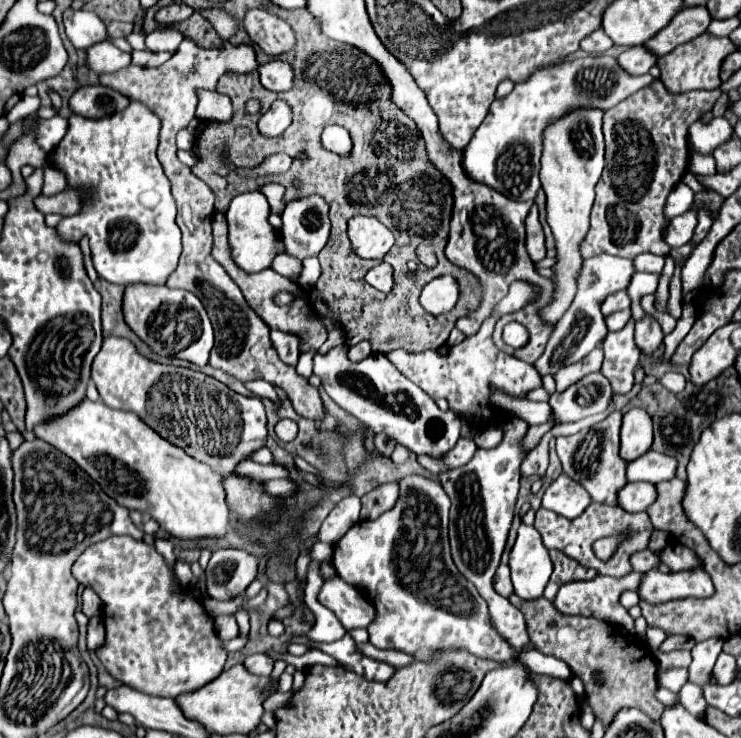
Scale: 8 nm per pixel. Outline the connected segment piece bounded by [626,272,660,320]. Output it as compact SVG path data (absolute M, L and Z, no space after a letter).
M636 272L636 274L632 276L626 292L628 292L630 300L632 300L632 314L634 314L636 320L644 316L644 310L642 310L642 306L640 306L642 296L656 292L658 278L660 278L660 274L648 274L648 272Z

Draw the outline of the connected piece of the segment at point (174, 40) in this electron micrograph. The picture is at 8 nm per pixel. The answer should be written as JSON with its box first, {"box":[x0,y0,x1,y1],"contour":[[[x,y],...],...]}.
{"box":[142,26,182,67],"contour":[[[166,26],[166,28],[158,28],[154,30],[152,34],[146,36],[146,48],[152,50],[152,52],[160,53],[150,53],[150,54],[160,54],[154,62],[158,66],[142,66],[142,67],[159,67],[170,59],[174,52],[174,48],[182,42],[182,34],[178,32],[176,26]]]}

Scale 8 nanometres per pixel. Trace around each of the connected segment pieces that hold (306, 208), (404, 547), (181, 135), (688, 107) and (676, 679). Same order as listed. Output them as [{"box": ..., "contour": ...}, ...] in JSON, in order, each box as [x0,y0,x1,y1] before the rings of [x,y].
[{"box":[282,196,328,260],"contour":[[[320,196],[298,198],[282,212],[284,252],[298,260],[318,256],[328,242],[328,204]]]},{"box":[332,474,514,662],"contour":[[[420,474],[400,478],[398,486],[400,496],[394,508],[376,520],[354,524],[334,546],[332,564],[338,576],[352,586],[362,584],[366,588],[366,596],[376,608],[376,618],[368,626],[370,642],[382,650],[402,650],[420,662],[432,662],[436,652],[450,650],[466,650],[478,658],[508,662],[514,650],[508,648],[508,644],[504,644],[496,632],[492,632],[488,624],[488,608],[476,592],[476,586],[468,582],[452,562],[448,544],[450,498],[442,490],[440,482]]]},{"box":[176,129,194,150],"contour":[[[182,129],[176,136],[176,145],[181,150],[191,150],[194,143],[193,136],[188,132],[187,129]]]},{"box":[580,80,720,258],"contour":[[[656,80],[656,84],[650,84],[648,88],[628,96],[628,100],[622,100],[620,104],[616,104],[616,108],[610,108],[604,114],[602,130],[606,138],[606,166],[600,182],[596,184],[596,202],[590,216],[590,232],[580,248],[584,258],[592,258],[602,252],[622,258],[634,258],[636,254],[642,252],[652,252],[662,256],[670,252],[670,246],[666,246],[662,240],[662,230],[666,226],[666,216],[664,216],[666,198],[688,170],[690,124],[694,124],[704,112],[712,110],[718,96],[720,90],[692,90],[684,94],[672,94],[660,80]]]},{"box":[658,668,688,694],"contour":[[[668,668],[668,670],[662,670],[658,676],[658,684],[676,694],[686,682],[688,682],[688,668]]]}]

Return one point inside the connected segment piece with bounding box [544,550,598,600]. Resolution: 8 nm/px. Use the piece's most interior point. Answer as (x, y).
(565, 569)

